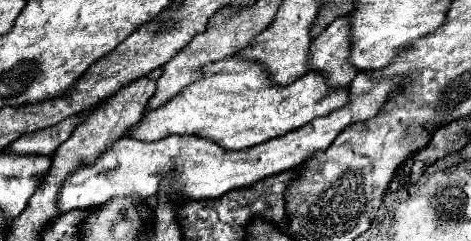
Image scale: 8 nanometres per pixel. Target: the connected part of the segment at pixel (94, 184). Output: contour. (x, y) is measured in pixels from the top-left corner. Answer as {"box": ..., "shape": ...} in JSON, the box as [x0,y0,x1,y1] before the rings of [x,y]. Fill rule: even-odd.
{"box":[57,72,405,214],"shape":[[[359,72],[349,86],[349,94],[351,94],[349,104],[343,106],[343,110],[337,110],[325,118],[315,118],[303,128],[297,128],[293,132],[287,132],[285,136],[267,140],[263,144],[257,144],[245,150],[227,150],[211,142],[209,138],[199,138],[199,136],[165,136],[157,142],[141,142],[141,140],[125,136],[117,140],[115,146],[111,146],[105,154],[101,154],[101,158],[97,158],[93,166],[81,168],[75,174],[71,174],[65,186],[61,186],[57,204],[61,206],[61,214],[65,214],[75,208],[87,210],[87,208],[105,204],[107,200],[115,196],[139,194],[143,198],[149,198],[157,194],[159,182],[169,172],[175,172],[175,180],[171,184],[173,192],[189,200],[219,198],[221,194],[229,190],[253,186],[257,180],[301,166],[313,154],[325,152],[331,146],[331,142],[349,124],[363,122],[363,120],[377,116],[383,104],[389,100],[389,96],[397,92],[403,82],[405,78],[399,78],[399,76],[373,80],[369,72]]]}

